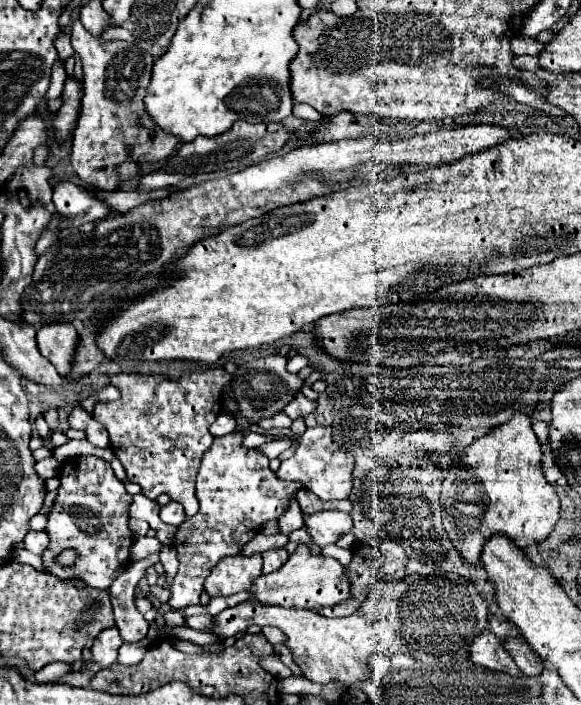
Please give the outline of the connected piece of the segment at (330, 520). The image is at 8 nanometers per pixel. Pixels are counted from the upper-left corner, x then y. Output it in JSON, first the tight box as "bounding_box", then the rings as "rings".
{"bounding_box":[305,511,351,547],"rings":[[[319,511],[305,515],[305,529],[315,545],[325,547],[351,531],[351,517],[343,511]]]}

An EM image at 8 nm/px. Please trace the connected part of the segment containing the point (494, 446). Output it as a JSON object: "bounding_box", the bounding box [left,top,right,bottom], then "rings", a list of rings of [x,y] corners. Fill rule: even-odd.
{"bounding_box":[441,413,559,567],"rings":[[[515,413],[511,421],[491,429],[487,435],[475,439],[471,445],[461,449],[461,455],[457,455],[455,465],[449,465],[449,475],[443,481],[441,499],[443,499],[443,525],[447,531],[455,531],[457,537],[453,537],[453,545],[463,553],[465,561],[479,567],[479,553],[483,543],[493,533],[503,533],[511,537],[521,549],[545,539],[553,525],[559,519],[559,497],[551,483],[543,477],[541,467],[541,445],[537,441],[537,435],[531,429],[531,417],[525,413]]]}

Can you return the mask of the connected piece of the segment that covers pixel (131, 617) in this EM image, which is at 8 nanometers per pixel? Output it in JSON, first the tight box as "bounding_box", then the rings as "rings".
{"bounding_box":[111,555,159,643],"rings":[[[151,555],[141,561],[133,561],[129,567],[126,567],[125,573],[121,573],[111,591],[111,603],[113,603],[113,613],[115,613],[115,625],[123,637],[125,643],[137,643],[147,635],[149,623],[143,619],[143,615],[137,611],[133,603],[133,591],[137,583],[145,577],[147,569],[159,561],[157,555]]]}

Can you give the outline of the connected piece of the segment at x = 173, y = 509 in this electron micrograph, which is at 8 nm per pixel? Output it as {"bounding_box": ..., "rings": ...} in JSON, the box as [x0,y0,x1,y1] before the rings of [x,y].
{"bounding_box":[161,501,185,527],"rings":[[[171,501],[171,503],[167,503],[165,507],[161,507],[161,519],[163,519],[167,525],[179,527],[179,525],[185,521],[185,511],[183,511],[181,503]]]}

